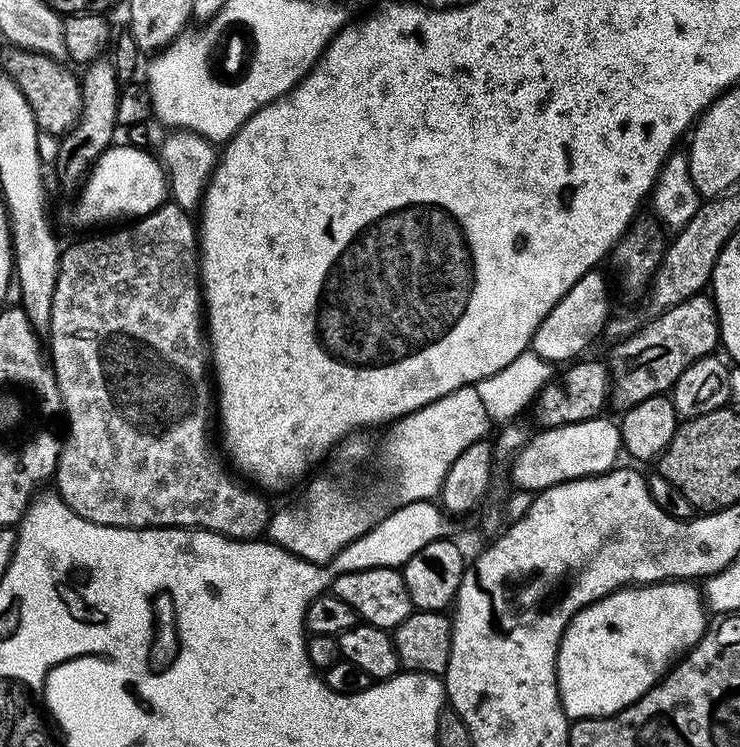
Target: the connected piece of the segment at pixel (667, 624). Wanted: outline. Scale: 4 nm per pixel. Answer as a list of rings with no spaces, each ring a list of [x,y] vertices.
[[[673,580],[671,582],[661,582],[658,584],[645,584],[643,586],[625,586],[615,592],[612,592],[608,596],[602,597],[600,600],[595,600],[593,604],[588,604],[583,608],[581,612],[577,612],[575,618],[566,626],[564,631],[564,637],[560,640],[560,649],[558,650],[558,658],[556,659],[556,684],[560,687],[560,705],[564,708],[565,714],[570,717],[573,721],[586,720],[593,716],[612,716],[618,710],[622,710],[626,706],[630,706],[634,703],[642,694],[646,694],[655,686],[656,683],[664,676],[665,672],[669,671],[673,667],[674,662],[679,661],[681,657],[685,655],[689,650],[695,648],[697,642],[699,642],[706,631],[706,623],[704,624],[704,612],[706,613],[706,604],[702,599],[702,592],[699,587],[695,588],[697,585],[692,582],[685,582],[682,580]]]

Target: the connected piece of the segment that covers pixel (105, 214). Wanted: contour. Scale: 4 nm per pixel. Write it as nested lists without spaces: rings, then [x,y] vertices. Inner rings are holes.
[[[127,142],[113,143],[96,160],[96,165],[88,173],[88,179],[79,189],[80,201],[76,204],[76,220],[80,224],[100,224],[103,220],[124,218],[139,218],[150,215],[152,211],[169,199],[169,178],[165,175],[164,166],[155,155],[151,156],[148,148],[136,148]]]

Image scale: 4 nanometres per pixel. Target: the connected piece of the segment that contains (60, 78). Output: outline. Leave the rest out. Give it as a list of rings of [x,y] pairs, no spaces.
[[[13,47],[12,53],[4,60],[3,71],[9,80],[15,82],[26,94],[26,102],[36,115],[36,126],[39,131],[49,132],[51,136],[61,137],[70,131],[80,116],[82,96],[77,73],[63,68],[59,59],[43,56],[37,52],[27,52],[25,48]]]

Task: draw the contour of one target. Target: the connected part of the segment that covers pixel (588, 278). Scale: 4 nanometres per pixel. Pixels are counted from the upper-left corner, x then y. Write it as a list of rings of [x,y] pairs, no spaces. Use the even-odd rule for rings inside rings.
[[[593,270],[583,275],[539,324],[538,330],[532,336],[530,345],[531,351],[535,352],[537,356],[553,364],[571,361],[583,353],[581,351],[595,338],[599,331],[601,333],[605,329],[610,316],[610,311],[608,312],[608,286],[605,278],[599,272]]]

